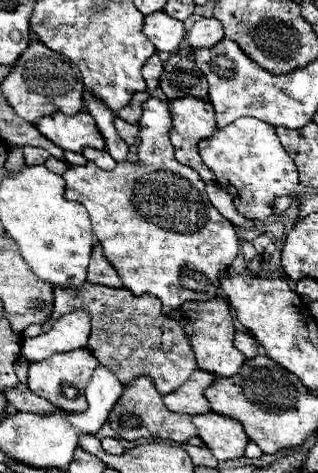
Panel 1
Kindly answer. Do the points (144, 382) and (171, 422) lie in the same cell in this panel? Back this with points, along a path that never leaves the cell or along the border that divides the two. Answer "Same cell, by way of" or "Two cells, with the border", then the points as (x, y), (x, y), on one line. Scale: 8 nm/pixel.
Same cell, by way of (150, 407)

